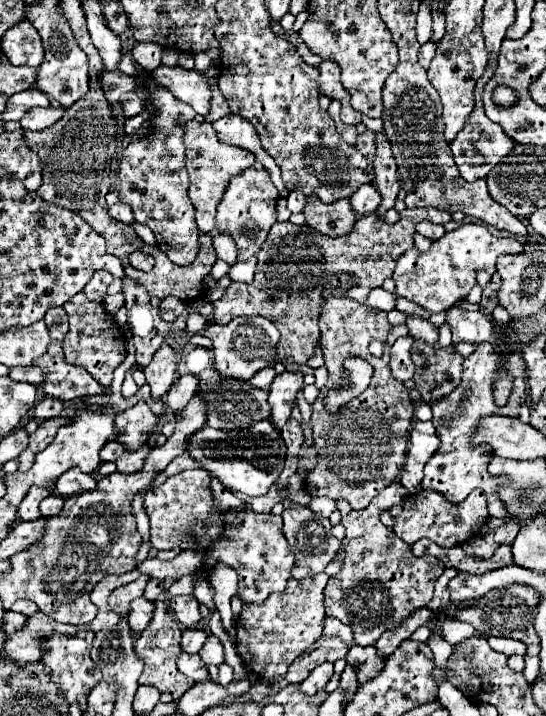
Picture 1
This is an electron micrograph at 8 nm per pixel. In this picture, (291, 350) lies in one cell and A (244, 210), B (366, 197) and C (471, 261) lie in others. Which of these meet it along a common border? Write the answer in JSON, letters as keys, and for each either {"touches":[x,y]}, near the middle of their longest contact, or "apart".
{"A":{"touches":[257,259]},"B":{"touches":[365,216]},"C":{"touches":[398,258]}}

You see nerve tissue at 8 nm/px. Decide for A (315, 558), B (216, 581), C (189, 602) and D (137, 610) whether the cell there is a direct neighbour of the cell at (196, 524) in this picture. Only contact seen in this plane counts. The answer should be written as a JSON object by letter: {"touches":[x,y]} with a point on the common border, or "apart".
{"A":{"touches":[287,545]},"B":{"touches":[232,568]},"C":"apart","D":"apart"}

